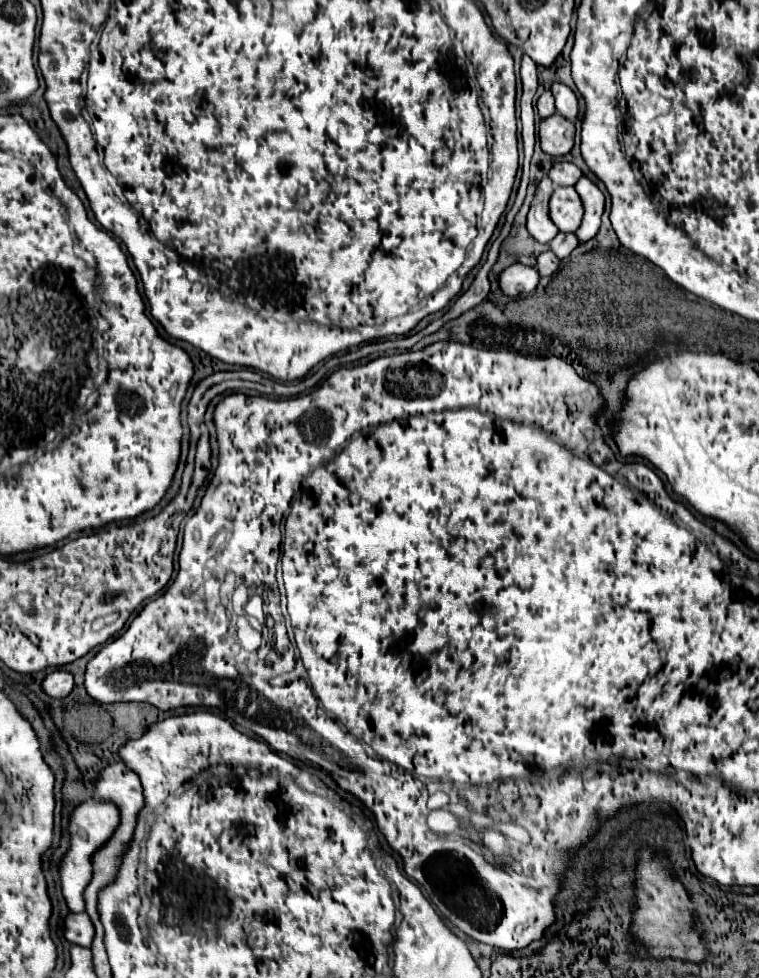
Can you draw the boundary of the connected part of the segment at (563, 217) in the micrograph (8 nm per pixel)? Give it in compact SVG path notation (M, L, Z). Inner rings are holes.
M556 186L550 198L550 218L560 232L576 232L582 222L584 206L574 186Z

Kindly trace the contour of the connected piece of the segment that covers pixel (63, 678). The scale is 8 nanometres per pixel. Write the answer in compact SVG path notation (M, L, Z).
M56 670L44 678L42 688L52 698L66 698L74 688L74 676L66 670Z

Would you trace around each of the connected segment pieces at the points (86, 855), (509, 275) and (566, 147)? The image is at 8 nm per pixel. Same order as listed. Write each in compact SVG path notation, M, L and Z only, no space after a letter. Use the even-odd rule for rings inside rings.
M86 800L74 810L70 822L72 846L60 864L62 894L72 912L84 912L84 886L88 886L88 882L92 880L92 854L96 854L96 850L100 850L100 846L104 846L104 842L108 842L114 836L118 824L120 824L120 810L116 810L112 802Z
M512 264L508 266L500 276L500 288L506 296L518 296L518 294L528 294L534 292L538 282L540 282L540 274L534 266L526 266L526 264Z
M552 114L540 122L540 146L550 156L564 156L574 146L574 122L560 114Z

